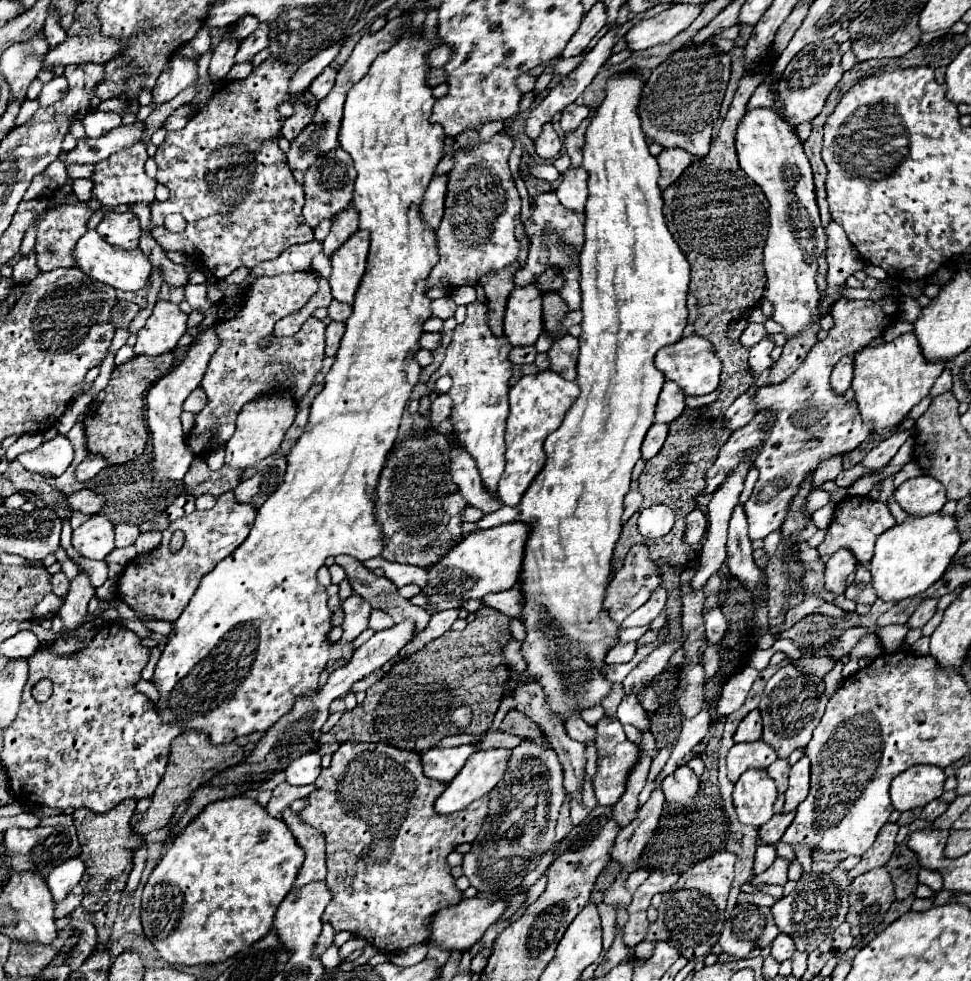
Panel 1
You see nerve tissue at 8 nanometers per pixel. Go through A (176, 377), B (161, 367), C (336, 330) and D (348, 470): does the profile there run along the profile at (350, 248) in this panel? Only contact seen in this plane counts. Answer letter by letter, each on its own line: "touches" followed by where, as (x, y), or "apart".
A: apart
B: apart
C: apart
D: touches (366, 262)

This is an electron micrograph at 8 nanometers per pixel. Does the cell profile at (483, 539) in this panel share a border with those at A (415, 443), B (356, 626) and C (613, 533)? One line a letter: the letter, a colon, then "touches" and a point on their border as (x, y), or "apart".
A: touches (439, 559)
B: apart
C: touches (524, 544)

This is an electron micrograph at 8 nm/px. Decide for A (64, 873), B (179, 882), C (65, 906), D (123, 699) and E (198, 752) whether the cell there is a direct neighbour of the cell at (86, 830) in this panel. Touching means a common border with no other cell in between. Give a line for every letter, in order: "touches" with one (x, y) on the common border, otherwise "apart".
A: touches (84, 865)
B: apart
C: touches (82, 892)
D: touches (109, 809)
E: touches (136, 833)

